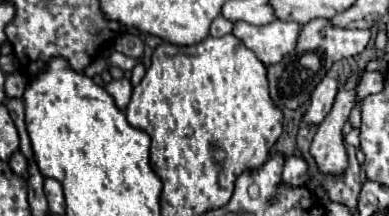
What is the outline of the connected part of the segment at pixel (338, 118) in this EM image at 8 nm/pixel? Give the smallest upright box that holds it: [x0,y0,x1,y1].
[309,76,359,178]

